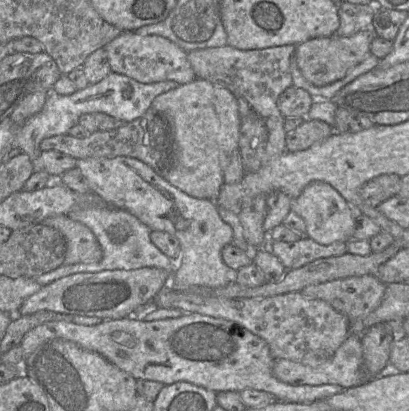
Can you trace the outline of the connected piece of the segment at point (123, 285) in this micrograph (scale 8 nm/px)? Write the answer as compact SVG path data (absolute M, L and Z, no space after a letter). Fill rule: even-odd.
M143 267L133 270L105 270L93 273L77 273L58 279L28 297L19 309L20 315L31 315L39 311L99 317L104 320L132 316L170 282L170 272Z

